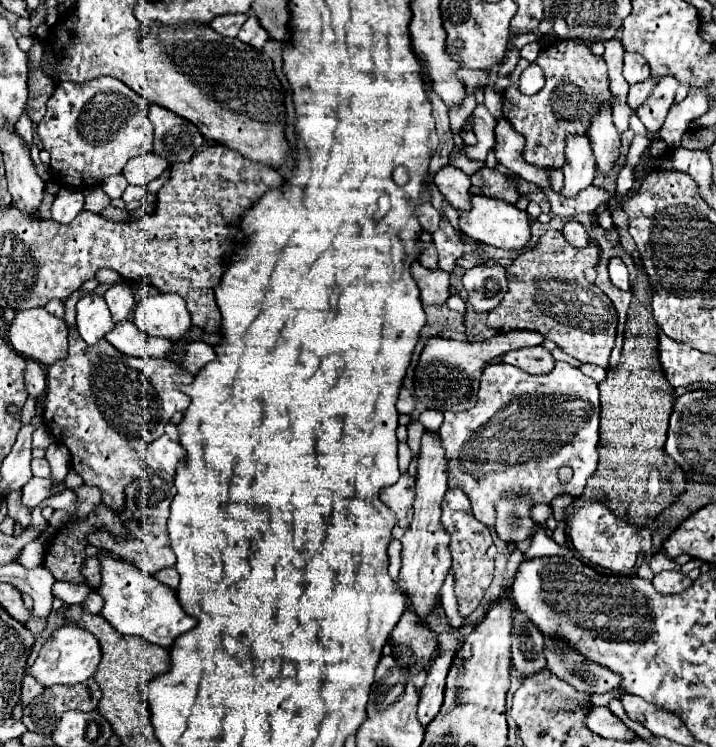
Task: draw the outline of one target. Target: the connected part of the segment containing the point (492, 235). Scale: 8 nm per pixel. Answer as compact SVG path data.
M471 196L471 208L469 210L459 210L459 228L465 236L473 238L475 242L491 244L503 250L513 250L513 248L523 248L531 236L529 230L529 220L527 212L505 204L503 200L491 200L485 196Z

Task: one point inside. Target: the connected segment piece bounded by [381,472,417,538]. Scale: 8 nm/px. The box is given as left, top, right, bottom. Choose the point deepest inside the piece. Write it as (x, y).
(400, 497)

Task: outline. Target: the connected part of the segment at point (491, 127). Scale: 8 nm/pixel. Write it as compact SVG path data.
M477 104L473 110L473 132L477 136L477 142L495 142L495 126L497 120L485 110L483 104Z

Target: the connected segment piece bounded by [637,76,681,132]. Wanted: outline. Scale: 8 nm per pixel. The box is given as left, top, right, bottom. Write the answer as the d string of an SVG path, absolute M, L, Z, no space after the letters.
M663 76L651 96L637 108L637 116L649 132L657 132L663 126L665 116L675 102L675 92L679 86L681 84L675 76Z

